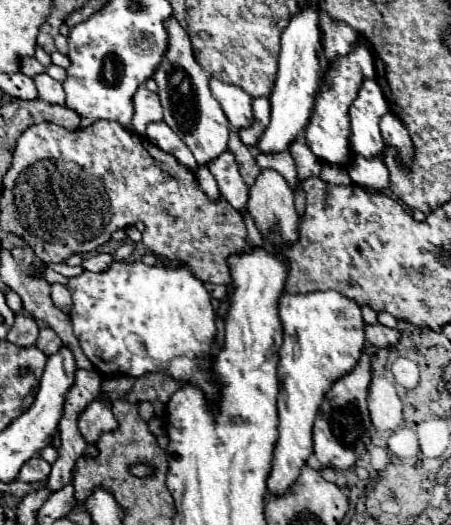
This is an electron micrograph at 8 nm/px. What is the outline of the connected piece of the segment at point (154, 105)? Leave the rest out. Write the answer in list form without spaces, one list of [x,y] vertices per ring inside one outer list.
[[[140,87],[134,95],[134,119],[132,125],[134,129],[142,135],[146,131],[146,125],[152,121],[162,121],[162,105],[156,93],[148,91],[146,87]]]

